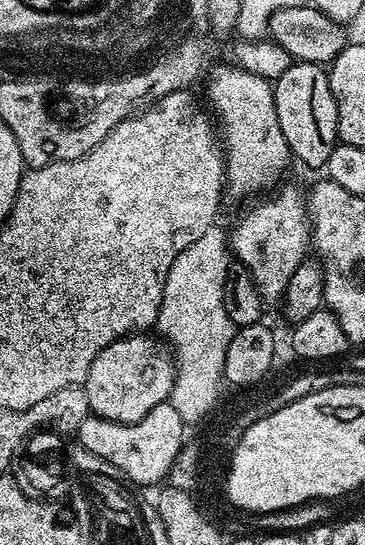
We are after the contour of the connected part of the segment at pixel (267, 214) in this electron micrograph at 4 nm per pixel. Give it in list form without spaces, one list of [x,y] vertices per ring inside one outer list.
[[[286,185],[279,193],[255,203],[242,213],[242,218],[228,233],[228,244],[233,256],[252,275],[263,302],[281,302],[296,269],[308,257],[312,245],[308,201],[294,185]]]

